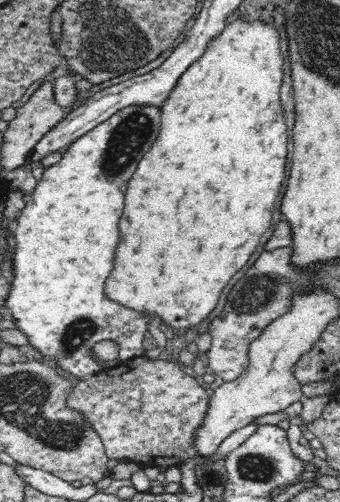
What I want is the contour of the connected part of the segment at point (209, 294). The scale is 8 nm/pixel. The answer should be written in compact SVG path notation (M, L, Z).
M236 20L228 23L224 30L212 39L206 47L204 54L186 72L182 74L176 86L172 89L170 96L160 107L162 114L162 128L160 136L156 138L154 146L142 162L138 164L134 176L128 182L126 190L126 204L124 204L124 214L120 220L120 242L116 248L116 258L114 258L114 270L110 278L106 280L104 295L114 303L134 311L144 313L144 315L159 317L160 324L170 326L173 331L182 337L190 329L196 328L206 317L216 308L222 289L228 280L244 268L246 260L256 252L262 234L272 226L272 214L274 214L274 204L276 196L280 192L280 186L286 178L286 154L288 154L288 138L286 138L286 124L282 116L282 106L280 106L280 84L282 84L282 54L280 54L280 40L274 26L268 25L266 21L254 21L253 23Z

